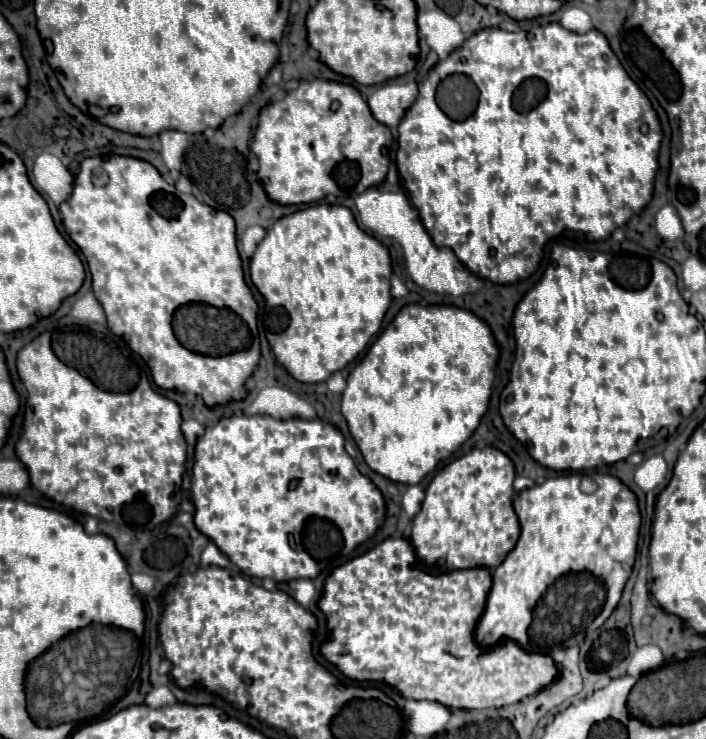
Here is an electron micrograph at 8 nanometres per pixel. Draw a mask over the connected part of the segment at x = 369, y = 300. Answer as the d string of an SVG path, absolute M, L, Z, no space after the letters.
M320 203L320 205L312 205L312 207L300 209L300 211L292 213L292 215L286 215L286 217L278 219L268 229L268 235L264 237L264 241L258 245L256 253L250 259L250 279L252 279L252 283L258 287L258 291L266 299L266 307L268 307L268 313L266 313L266 337L268 337L268 343L270 343L274 355L286 367L286 371L292 373L302 383L320 383L328 375L344 369L350 361L354 361L364 351L364 347L368 345L370 337L374 337L381 330L386 309L388 309L388 305L392 301L392 295L390 295L390 275L392 275L392 265L390 265L388 249L380 241L376 241L374 237L366 235L356 225L356 219L354 219L354 215L352 215L352 211L348 207Z

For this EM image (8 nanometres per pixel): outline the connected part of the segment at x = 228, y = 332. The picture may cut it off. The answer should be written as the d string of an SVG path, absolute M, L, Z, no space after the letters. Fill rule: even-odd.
M122 155L84 159L82 165L80 165L80 171L76 175L74 191L72 191L70 199L60 205L60 211L62 211L62 219L64 219L64 227L66 227L68 237L80 247L80 251L84 253L84 257L88 261L88 267L90 267L90 273L92 273L92 289L94 289L96 299L100 301L100 305L106 311L108 327L112 329L112 333L126 337L126 343L130 345L130 349L146 361L146 365L152 371L154 383L162 389L174 389L174 391L180 391L180 393L190 391L194 395L202 395L202 399L208 407L226 405L230 401L242 401L248 393L244 385L250 379L254 367L258 365L261 350L258 325L256 325L258 303L256 303L252 291L248 289L248 285L244 281L242 261L240 261L240 255L238 255L238 249L236 249L236 223L234 223L234 219L224 211L218 211L218 215L214 217L214 209L196 201L194 195L184 195L174 185L166 183L162 179L162 175L156 173L156 167L152 167L148 161L134 159L134 157L122 157ZM96 169L100 169L108 175L106 185L94 185L94 171Z

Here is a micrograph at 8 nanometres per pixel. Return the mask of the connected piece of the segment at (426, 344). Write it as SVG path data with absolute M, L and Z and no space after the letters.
M412 303L402 307L350 373L348 387L342 393L342 415L366 463L392 481L406 485L420 483L478 427L490 403L498 357L500 349L488 323L472 311L454 305L420 307Z

